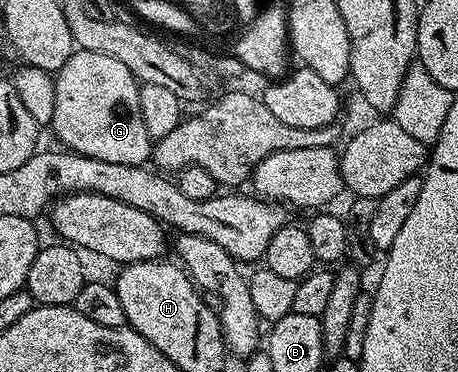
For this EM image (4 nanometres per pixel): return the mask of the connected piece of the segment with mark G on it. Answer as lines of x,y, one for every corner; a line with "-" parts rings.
76,50
75,54
69,57
69,61
65,61
63,68
55,75
57,105
53,105
53,117
49,124
50,130
55,130
56,137
63,142
60,144
68,151
75,151
79,155
84,155
85,157
96,159
97,161
109,161
113,165
133,165
134,167
142,167
152,158
153,140
149,129
145,129
145,117
141,117
140,86
139,80
135,78
133,73
129,73
129,69
125,69
125,65
121,65
121,61
117,61
117,57
105,57
105,53
89,53
88,51

